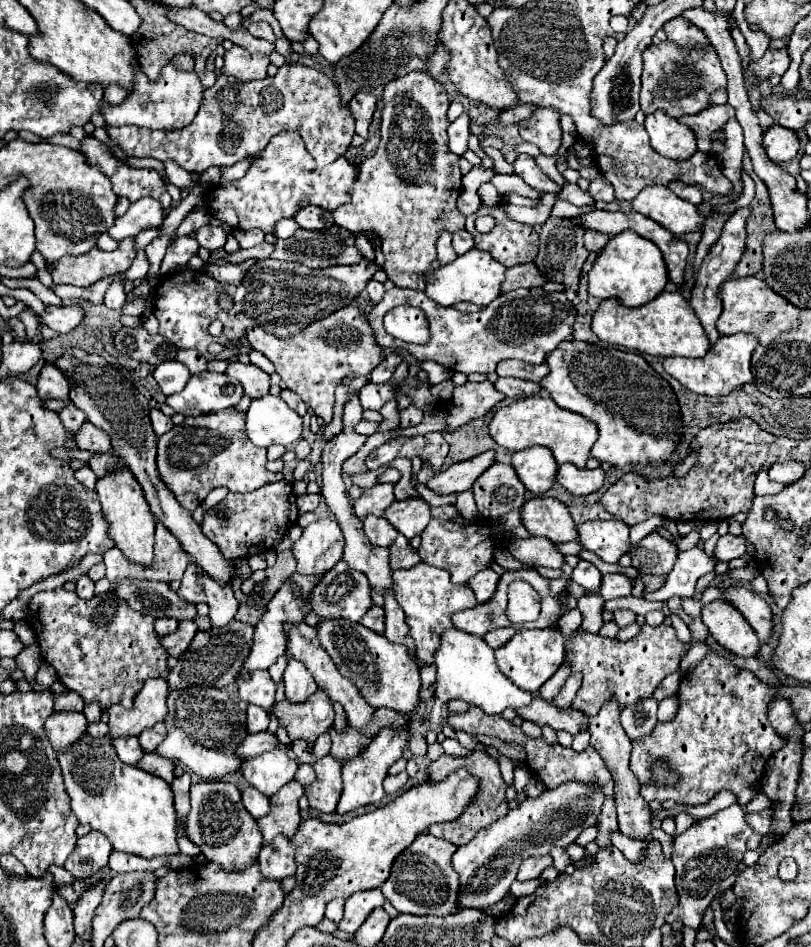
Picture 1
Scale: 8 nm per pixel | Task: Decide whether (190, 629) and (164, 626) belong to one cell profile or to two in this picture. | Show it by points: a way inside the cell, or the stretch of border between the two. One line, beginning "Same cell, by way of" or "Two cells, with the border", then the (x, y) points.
Two cells, with the border (159, 637), (168, 636), (168, 634), (173, 634), (178, 629), (179, 623)

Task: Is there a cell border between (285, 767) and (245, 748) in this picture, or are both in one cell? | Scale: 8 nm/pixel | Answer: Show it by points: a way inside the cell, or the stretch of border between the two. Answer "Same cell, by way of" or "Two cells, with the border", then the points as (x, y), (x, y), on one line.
Two cells, with the border (245, 759), (259, 756), (260, 754), (264, 754), (264, 752), (271, 752), (272, 750), (280, 749)

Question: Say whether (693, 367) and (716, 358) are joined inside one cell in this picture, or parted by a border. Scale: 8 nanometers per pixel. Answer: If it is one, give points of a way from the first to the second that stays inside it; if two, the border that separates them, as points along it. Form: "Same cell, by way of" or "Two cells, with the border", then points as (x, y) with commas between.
Same cell, by way of (706, 367)

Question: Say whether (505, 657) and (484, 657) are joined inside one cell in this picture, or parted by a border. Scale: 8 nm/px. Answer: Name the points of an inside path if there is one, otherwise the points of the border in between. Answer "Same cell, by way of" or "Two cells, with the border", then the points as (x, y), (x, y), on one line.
Two cells, with the border (495, 649), (495, 661), (500, 672), (518, 688), (532, 693)

